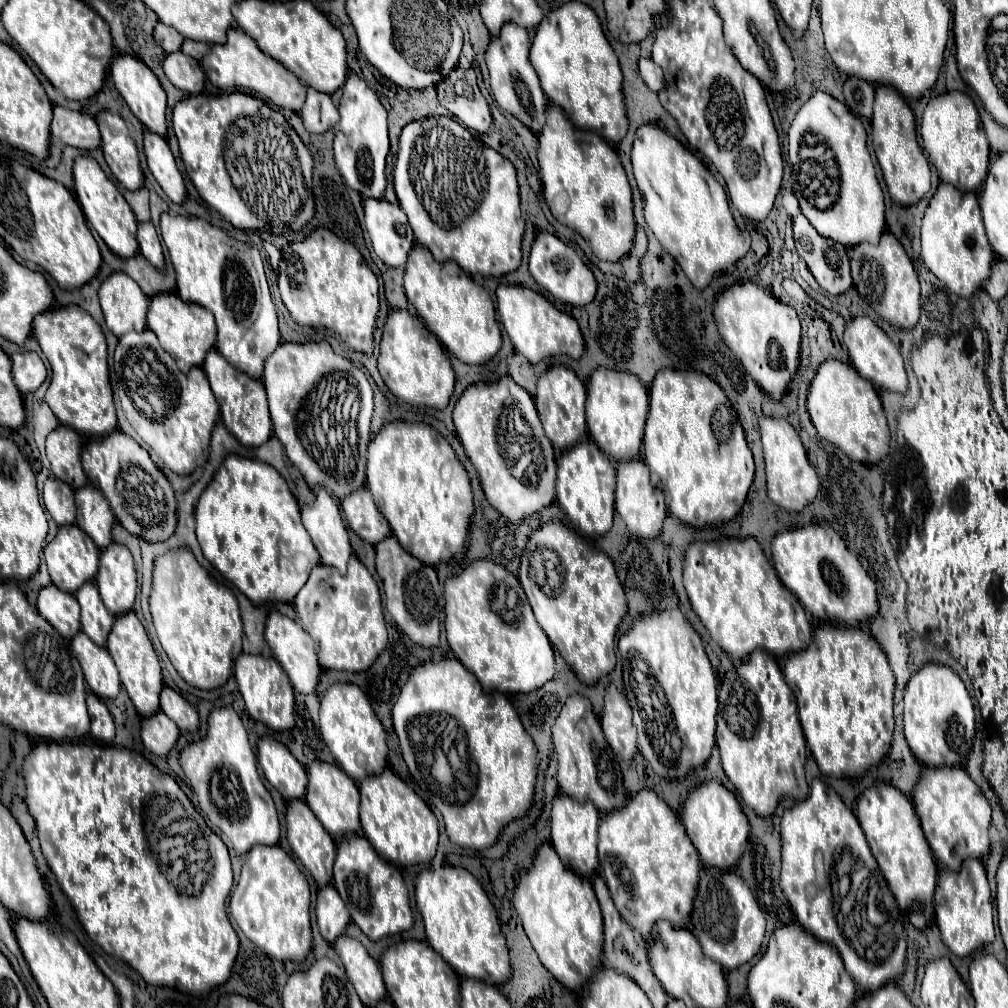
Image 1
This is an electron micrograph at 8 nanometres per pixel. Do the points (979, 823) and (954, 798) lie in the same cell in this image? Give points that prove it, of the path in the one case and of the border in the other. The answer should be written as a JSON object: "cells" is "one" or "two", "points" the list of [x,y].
{"cells":"one","points":[[971,805]]}

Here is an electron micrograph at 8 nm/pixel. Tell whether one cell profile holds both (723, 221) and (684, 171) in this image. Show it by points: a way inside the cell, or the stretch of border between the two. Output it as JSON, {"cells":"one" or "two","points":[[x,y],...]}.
{"cells":"one","points":[[687,186]]}

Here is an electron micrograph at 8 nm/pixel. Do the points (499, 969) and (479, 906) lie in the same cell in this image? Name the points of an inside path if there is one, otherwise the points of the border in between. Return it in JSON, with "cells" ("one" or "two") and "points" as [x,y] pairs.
{"cells":"one","points":[[497,971],[481,949]]}

